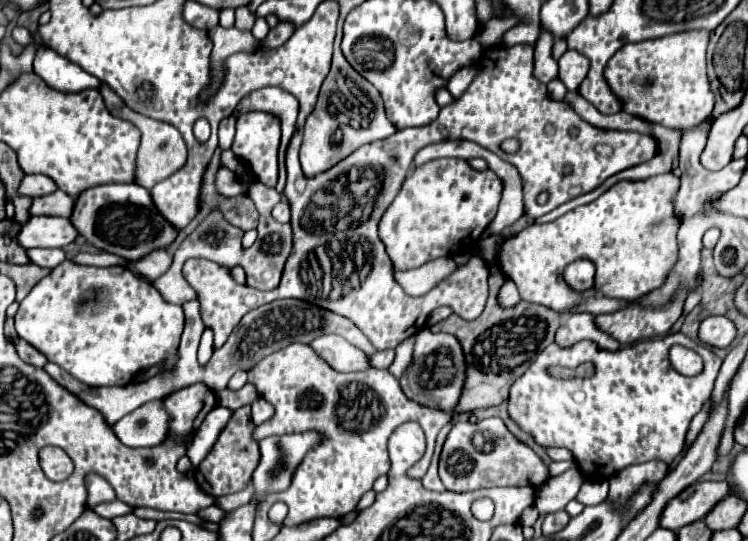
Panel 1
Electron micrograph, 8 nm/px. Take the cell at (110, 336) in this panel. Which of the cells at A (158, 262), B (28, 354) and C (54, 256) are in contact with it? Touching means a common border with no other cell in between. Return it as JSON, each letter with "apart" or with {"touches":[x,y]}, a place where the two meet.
{"A":{"touches":[138,275]},"B":{"touches":[35,347]},"C":{"touches":[59,264]}}

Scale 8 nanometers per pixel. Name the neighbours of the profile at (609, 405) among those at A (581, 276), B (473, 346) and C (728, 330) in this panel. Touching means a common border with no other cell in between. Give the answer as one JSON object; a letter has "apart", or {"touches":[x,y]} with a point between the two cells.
{"A":"apart","B":{"touches":[527,368]},"C":{"touches":[705,344]}}

